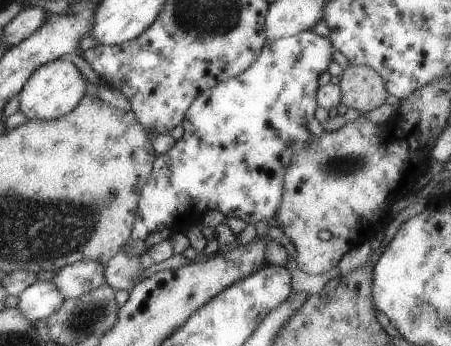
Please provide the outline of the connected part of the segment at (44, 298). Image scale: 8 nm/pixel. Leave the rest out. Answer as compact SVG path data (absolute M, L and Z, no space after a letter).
M34 281L18 295L16 308L33 323L52 314L65 298L51 281Z

